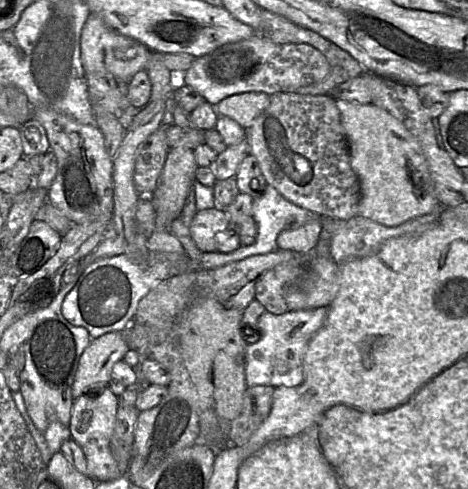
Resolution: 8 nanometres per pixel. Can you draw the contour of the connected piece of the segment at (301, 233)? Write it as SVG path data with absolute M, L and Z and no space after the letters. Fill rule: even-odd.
M321 220L308 222L293 230L282 231L277 237L277 248L299 254L311 253L315 250L321 231Z

